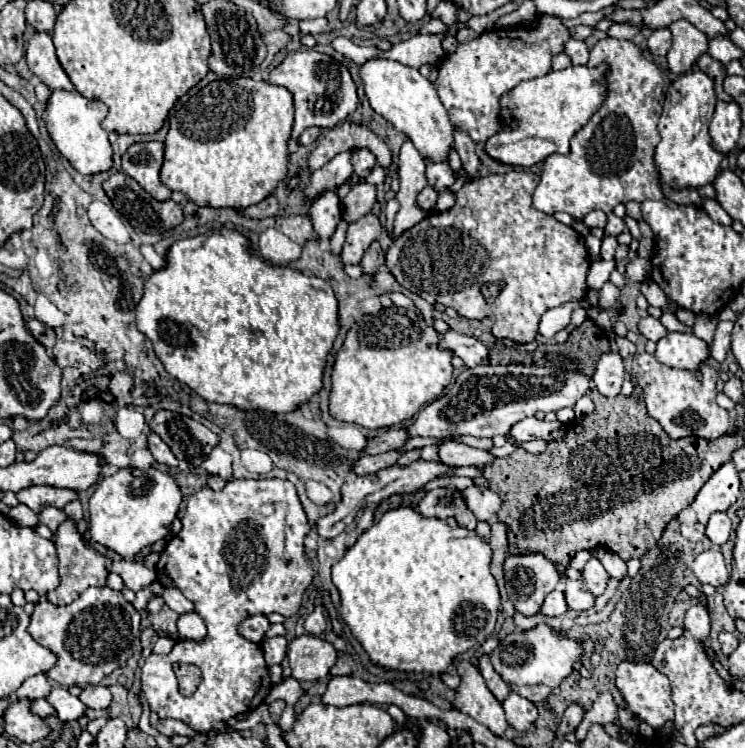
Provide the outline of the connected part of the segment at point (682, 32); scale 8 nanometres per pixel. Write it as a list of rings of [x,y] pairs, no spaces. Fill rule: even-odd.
[[[676,20],[670,24],[672,48],[668,50],[668,68],[674,74],[688,72],[696,66],[698,58],[708,50],[708,38],[688,20]]]

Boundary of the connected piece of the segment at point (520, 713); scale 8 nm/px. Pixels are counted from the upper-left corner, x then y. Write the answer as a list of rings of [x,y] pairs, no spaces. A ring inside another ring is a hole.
[[[514,692],[504,700],[502,706],[504,706],[504,712],[506,712],[506,718],[508,718],[510,726],[514,730],[520,730],[520,732],[526,732],[538,716],[536,706],[530,700],[526,700],[526,698],[522,698]]]

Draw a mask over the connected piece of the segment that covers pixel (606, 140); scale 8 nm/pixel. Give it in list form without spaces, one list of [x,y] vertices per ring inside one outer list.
[[[606,38],[600,40],[592,50],[590,50],[590,60],[588,66],[598,66],[606,62],[610,66],[610,76],[608,76],[608,98],[600,106],[600,110],[590,118],[590,122],[574,134],[570,154],[552,154],[546,158],[542,174],[540,174],[540,184],[536,192],[532,194],[534,198],[534,208],[546,214],[554,212],[566,212],[572,218],[584,218],[592,210],[602,210],[602,212],[612,212],[614,206],[626,204],[630,200],[642,202],[642,200],[666,200],[672,208],[678,206],[676,202],[668,200],[662,194],[662,188],[656,178],[656,168],[654,168],[654,148],[658,144],[658,118],[662,114],[662,100],[664,100],[664,82],[662,82],[662,72],[642,56],[642,50],[630,42],[630,40],[616,40],[616,38]]]

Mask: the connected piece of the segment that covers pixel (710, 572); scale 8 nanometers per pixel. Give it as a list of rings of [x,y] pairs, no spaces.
[[[704,550],[698,554],[692,564],[692,572],[702,584],[712,584],[716,588],[728,582],[728,570],[720,550]]]

